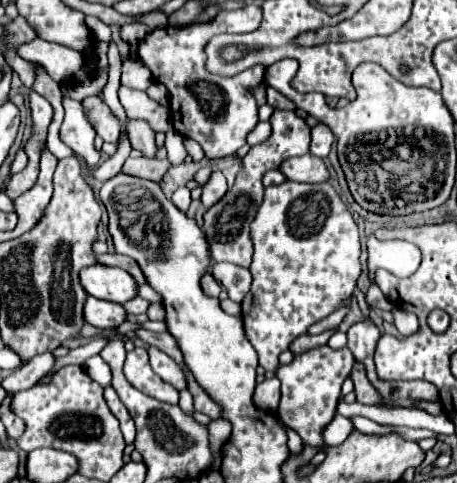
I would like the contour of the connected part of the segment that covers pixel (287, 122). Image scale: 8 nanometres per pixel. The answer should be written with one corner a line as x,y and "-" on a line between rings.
275,110
269,122
273,126
273,134
265,142
261,142
259,146
253,146
249,150
249,154
243,158
243,170
237,174
233,188
229,188
225,198
219,204
215,204
213,208
209,208
205,214
203,230
207,234
207,240
211,246
211,258
215,262
231,262
231,264
239,264
245,268
251,264
253,246
249,240
249,224
255,218
257,208
263,198
261,178
263,178
265,170
279,168
279,164
283,160
287,160
291,156
303,156
309,152
309,142
311,142
309,130
311,128
305,124
305,120
295,116
295,112

